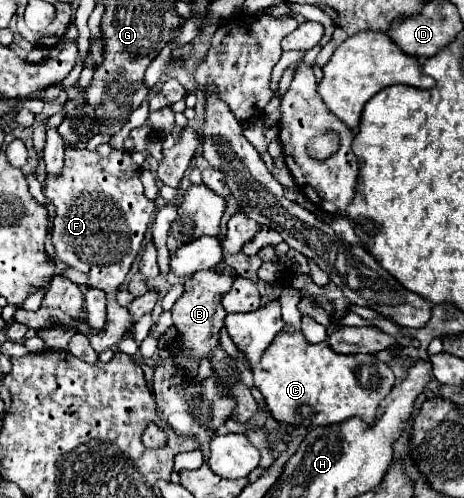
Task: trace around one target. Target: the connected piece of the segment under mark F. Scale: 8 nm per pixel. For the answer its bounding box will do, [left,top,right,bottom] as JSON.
[46,150,156,354]

